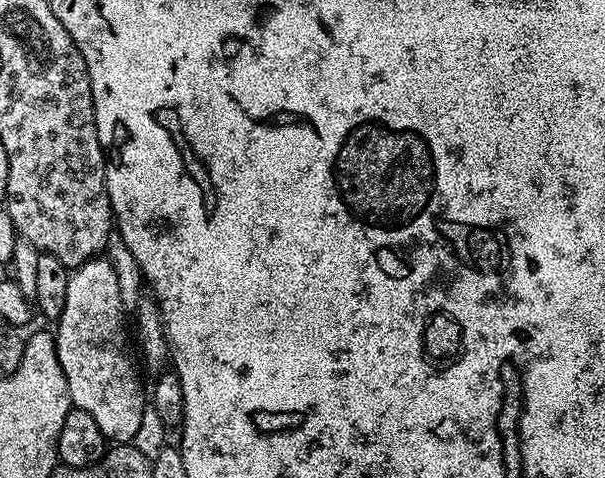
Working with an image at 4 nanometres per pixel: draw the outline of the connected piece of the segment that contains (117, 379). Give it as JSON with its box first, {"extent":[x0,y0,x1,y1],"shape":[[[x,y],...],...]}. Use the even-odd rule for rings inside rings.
{"extent":[56,257,148,443],"shape":[[[93,257],[71,272],[64,311],[56,322],[58,362],[66,376],[71,406],[88,411],[110,443],[133,442],[146,413],[148,417],[148,393],[142,390],[139,362],[130,354],[132,333],[126,330],[126,316],[120,283],[109,259]]]}

